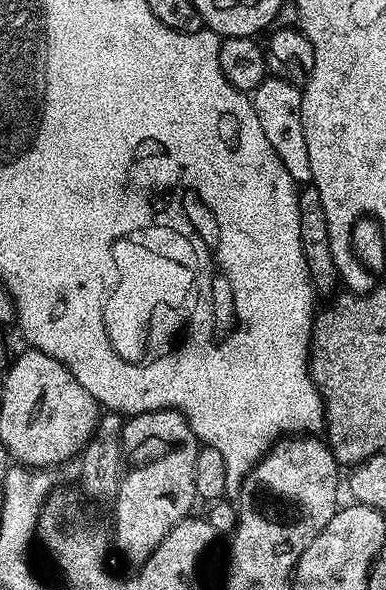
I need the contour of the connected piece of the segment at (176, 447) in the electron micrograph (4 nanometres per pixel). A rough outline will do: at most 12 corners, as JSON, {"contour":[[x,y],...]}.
{"contour":[[176,410],[133,414],[114,550],[139,568],[193,513],[201,443]]}

